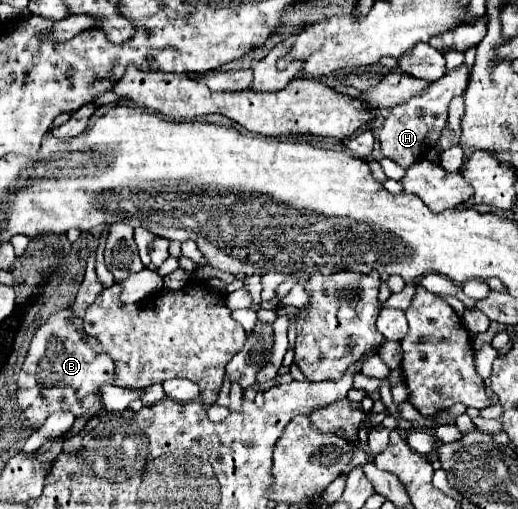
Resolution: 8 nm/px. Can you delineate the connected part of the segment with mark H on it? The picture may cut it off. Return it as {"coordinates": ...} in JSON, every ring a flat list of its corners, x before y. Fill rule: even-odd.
{"coordinates":[[460,65,458,69,448,71,440,81,434,81,422,95,412,97,404,105,396,105,390,111,390,117,384,121,384,127,380,129,380,145,382,145,382,155,396,161,404,169,408,169,414,161,424,159,428,149,436,145,436,141,442,135,442,129,448,123,448,109,450,101,456,95,462,95,466,91,466,85,470,81,470,69,466,65]]}

